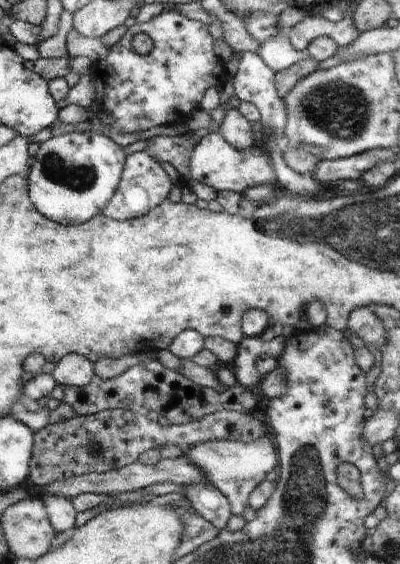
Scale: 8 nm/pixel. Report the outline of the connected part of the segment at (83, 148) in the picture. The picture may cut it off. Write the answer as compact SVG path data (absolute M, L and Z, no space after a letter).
M95 131L53 136L40 145L28 183L36 207L59 224L78 225L101 214L116 191L127 157L123 147Z

